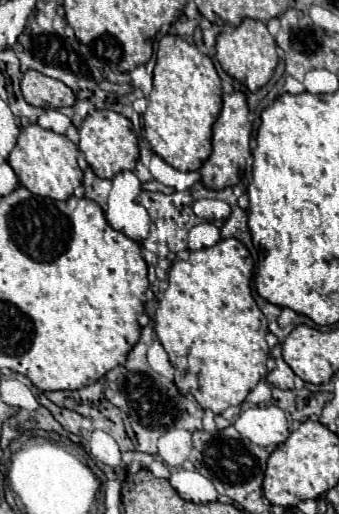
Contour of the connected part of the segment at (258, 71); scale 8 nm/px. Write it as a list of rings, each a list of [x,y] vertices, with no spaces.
[[[245,18],[235,30],[231,32],[221,32],[217,36],[217,60],[221,68],[235,80],[243,82],[251,92],[257,92],[267,80],[271,78],[279,56],[277,56],[277,44],[275,38],[267,32],[267,26],[259,20]]]

